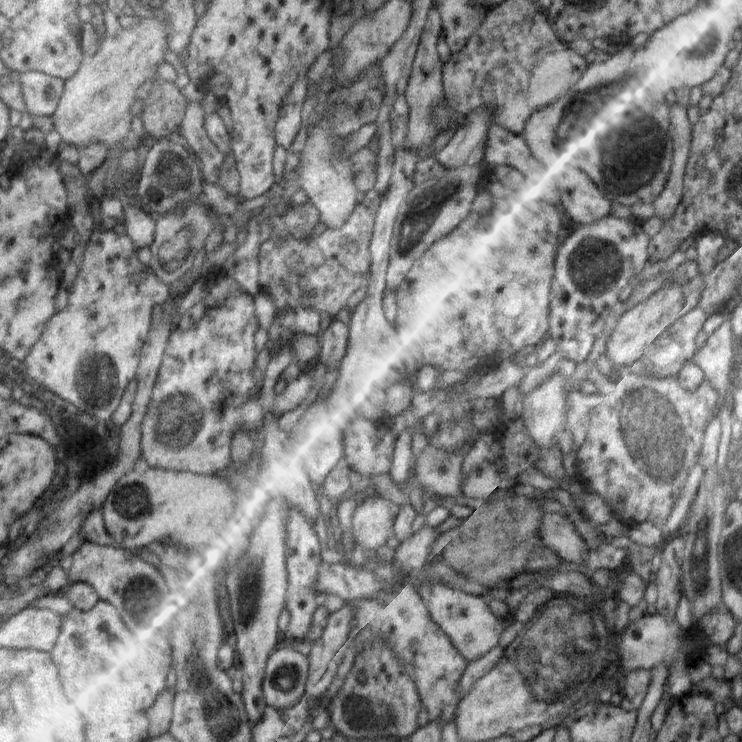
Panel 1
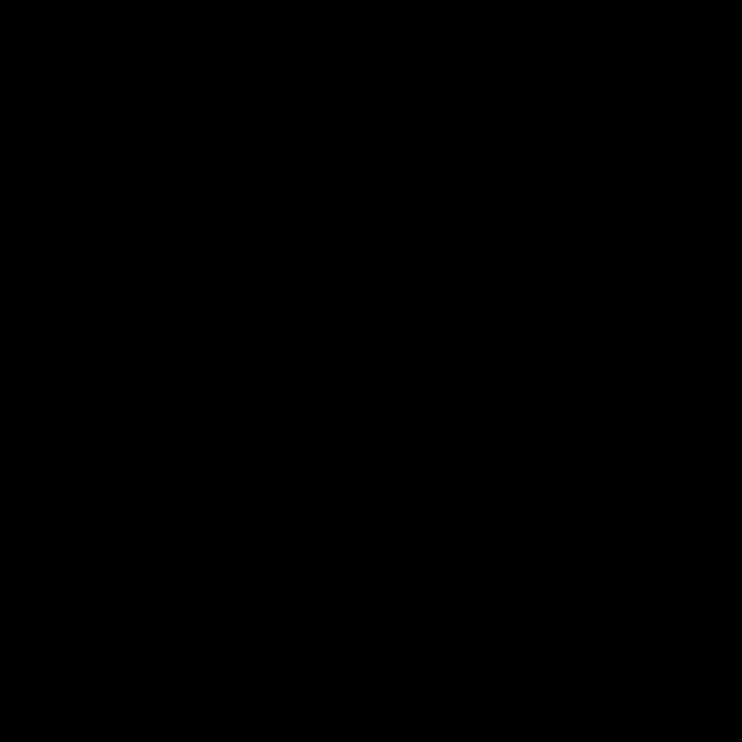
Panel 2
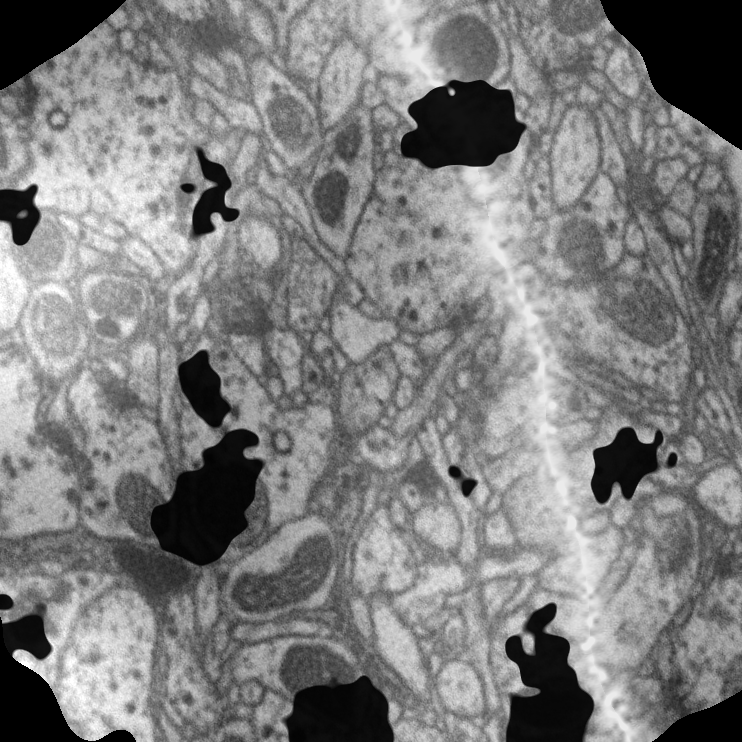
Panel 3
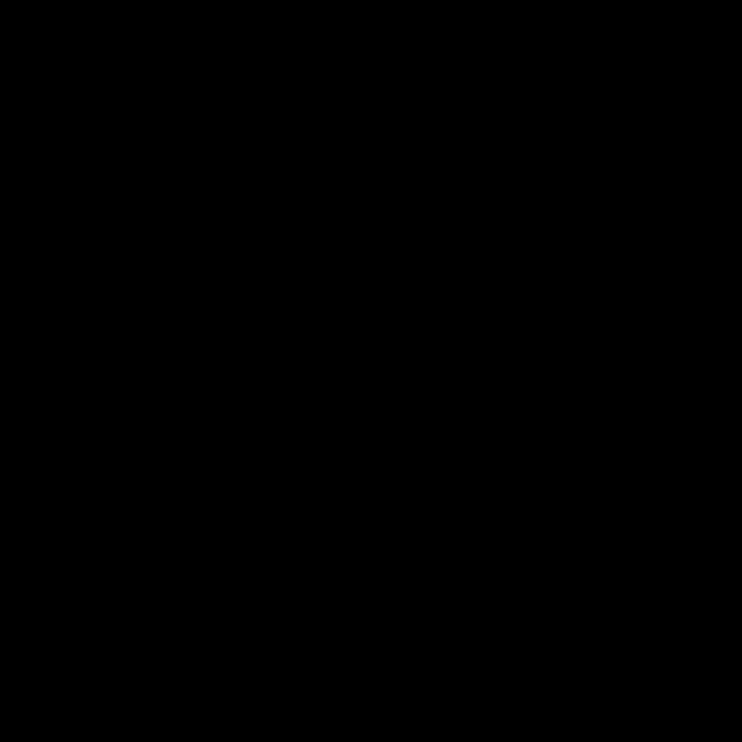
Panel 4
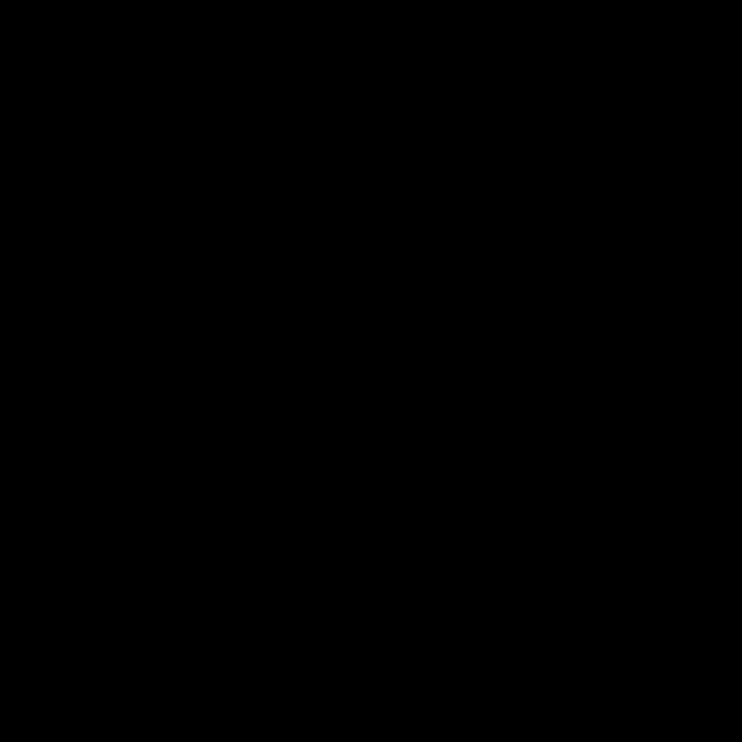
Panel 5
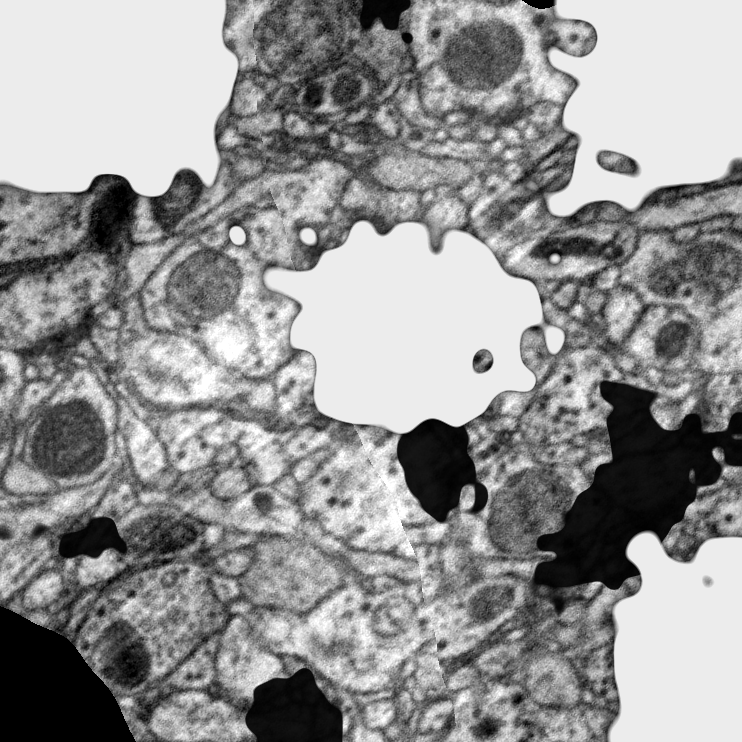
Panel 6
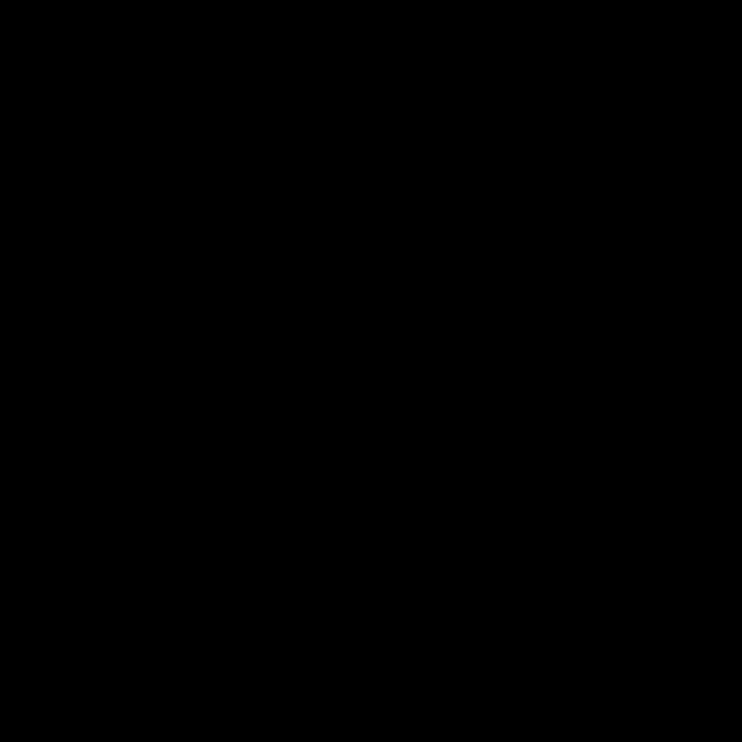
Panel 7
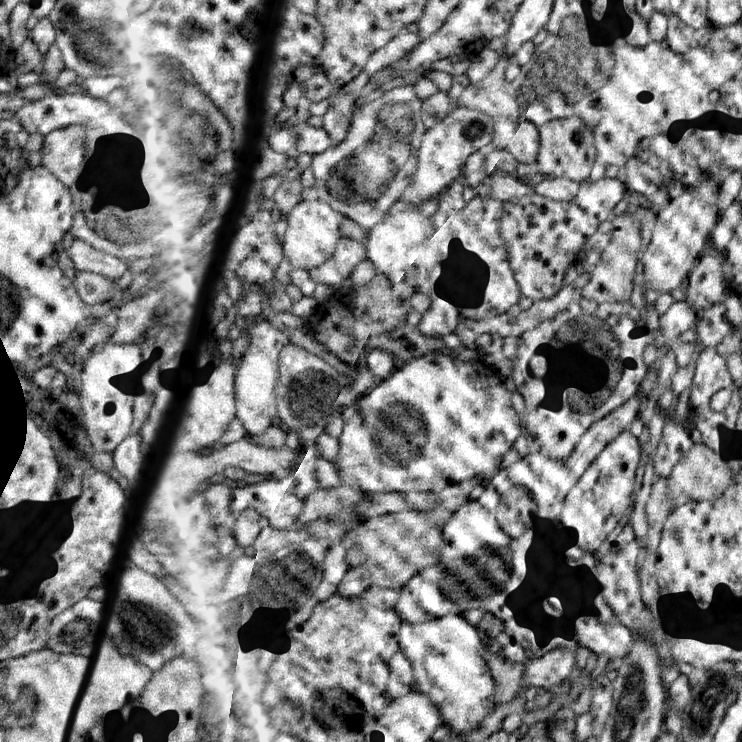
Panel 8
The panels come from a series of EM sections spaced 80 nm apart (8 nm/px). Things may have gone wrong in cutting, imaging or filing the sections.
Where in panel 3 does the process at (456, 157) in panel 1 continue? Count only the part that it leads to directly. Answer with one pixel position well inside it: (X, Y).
(342, 83)

